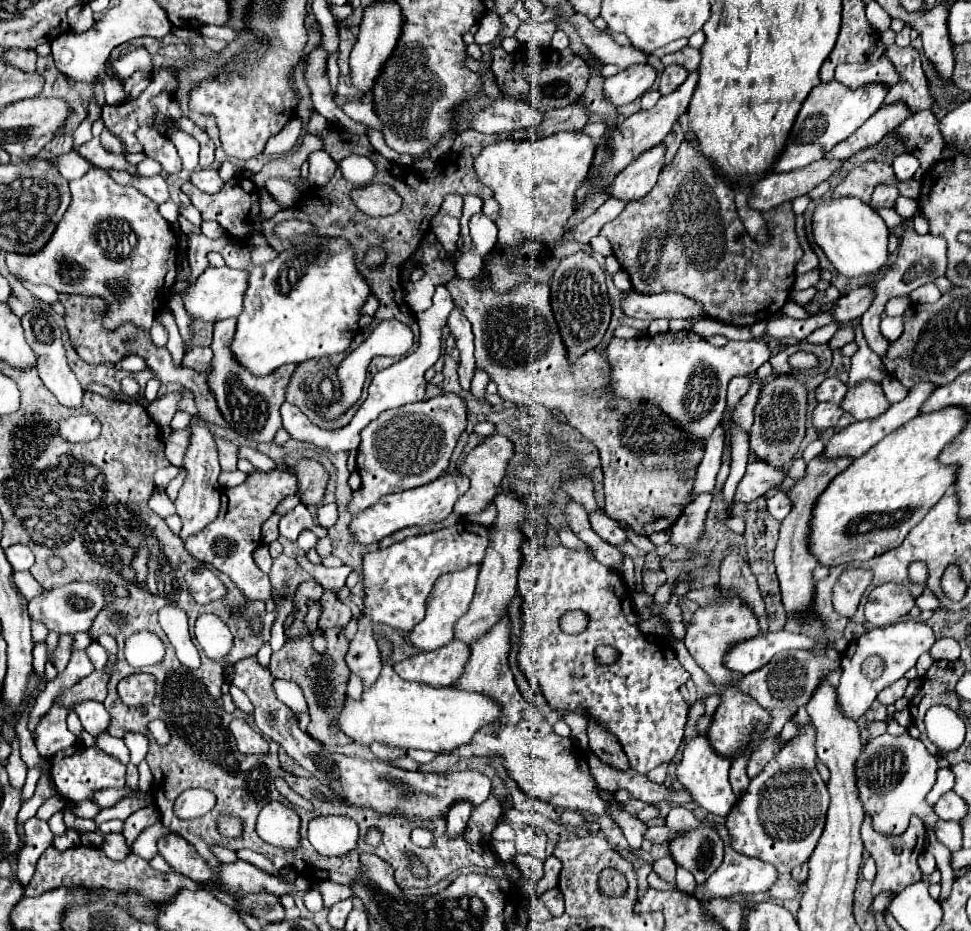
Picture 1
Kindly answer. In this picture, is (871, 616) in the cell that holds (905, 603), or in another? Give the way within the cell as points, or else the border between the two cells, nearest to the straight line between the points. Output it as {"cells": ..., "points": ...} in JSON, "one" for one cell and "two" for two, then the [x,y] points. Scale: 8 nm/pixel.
{"cells":"one","points":[[894,606],[878,608]]}

